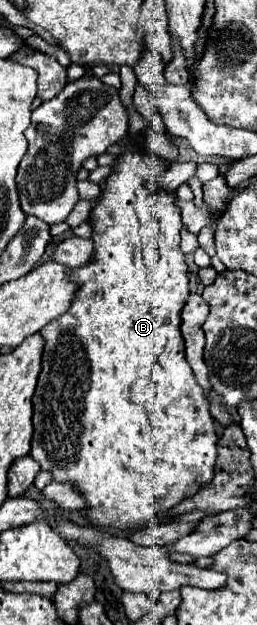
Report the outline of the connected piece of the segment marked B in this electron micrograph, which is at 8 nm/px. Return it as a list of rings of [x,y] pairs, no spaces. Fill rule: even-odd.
[[[126,149],[122,151],[114,165],[112,173],[100,183],[100,195],[94,201],[90,209],[90,225],[92,225],[92,241],[94,241],[94,255],[92,259],[76,269],[68,269],[68,279],[78,285],[76,297],[66,313],[62,313],[58,319],[50,321],[44,329],[40,329],[40,337],[46,341],[44,355],[42,355],[42,371],[38,375],[38,385],[34,393],[34,437],[32,437],[32,459],[40,463],[42,469],[50,471],[56,481],[74,481],[90,509],[88,519],[94,525],[114,525],[120,529],[136,529],[142,523],[156,525],[162,521],[170,521],[172,513],[170,507],[180,503],[182,499],[190,497],[198,487],[212,479],[214,473],[214,461],[216,461],[216,431],[214,431],[214,419],[210,415],[208,399],[204,395],[204,389],[198,385],[196,375],[186,359],[184,353],[184,339],[180,333],[182,323],[182,309],[190,295],[188,285],[188,265],[184,261],[184,253],[180,251],[180,207],[176,205],[176,193],[170,193],[166,189],[158,189],[152,193],[148,189],[148,181],[156,179],[158,175],[164,175],[168,171],[168,163],[156,155],[144,153],[140,149]]]

